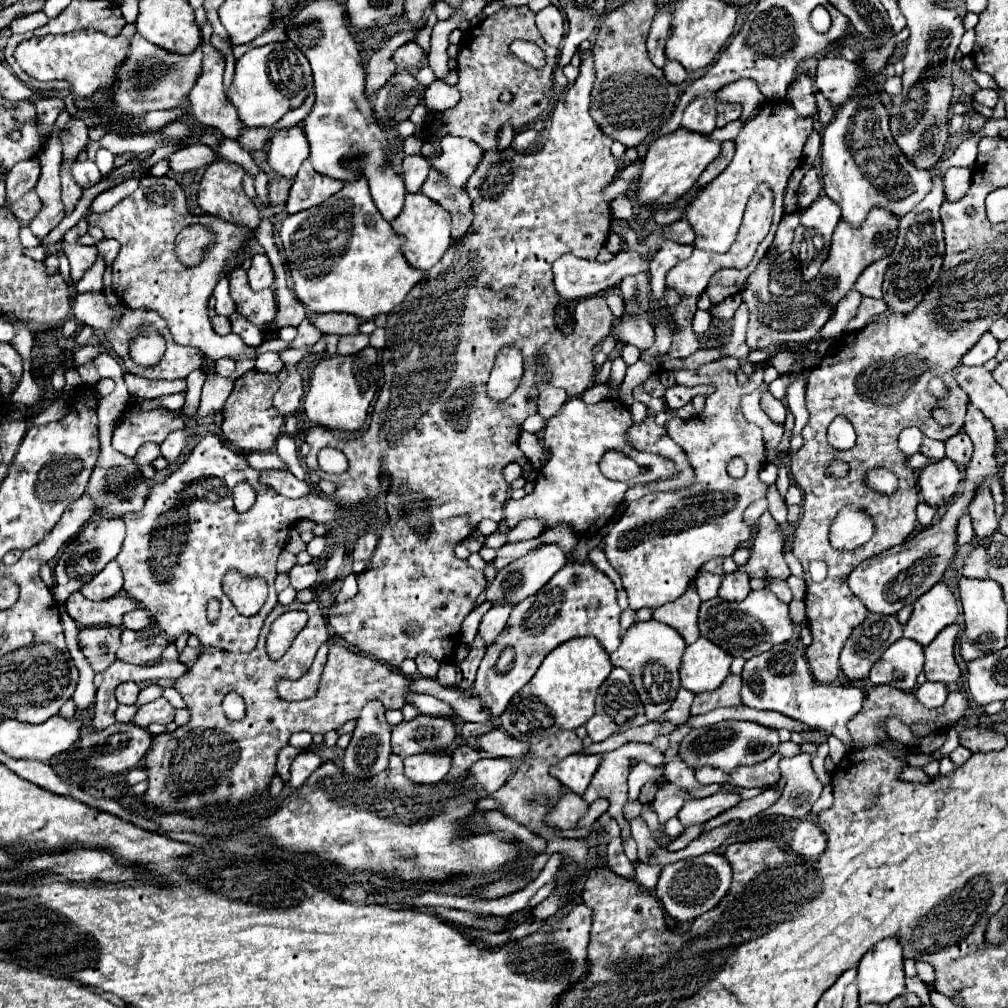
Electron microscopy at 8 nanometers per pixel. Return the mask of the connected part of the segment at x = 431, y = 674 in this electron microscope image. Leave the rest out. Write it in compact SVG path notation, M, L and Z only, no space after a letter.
M418 656L416 658L416 666L418 666L418 672L422 676L426 676L426 678L436 678L438 668L440 668L440 664L430 656Z

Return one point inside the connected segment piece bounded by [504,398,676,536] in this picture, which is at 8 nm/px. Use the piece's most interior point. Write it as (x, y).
(570, 488)

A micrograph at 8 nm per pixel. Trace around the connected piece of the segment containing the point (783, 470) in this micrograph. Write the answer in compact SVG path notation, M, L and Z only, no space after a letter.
M784 464L784 466L778 466L778 480L776 480L776 486L778 486L778 492L782 492L782 496L786 496L786 490L790 486L790 468Z

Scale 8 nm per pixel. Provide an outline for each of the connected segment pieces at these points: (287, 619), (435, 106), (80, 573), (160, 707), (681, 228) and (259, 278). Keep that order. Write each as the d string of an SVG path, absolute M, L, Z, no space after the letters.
M296 610L296 612L286 612L282 614L270 628L268 634L268 656L273 660L278 660L284 656L284 652L290 648L292 640L296 634L306 626L306 612Z
M434 80L430 86L424 88L424 106L428 110L436 110L436 112L442 112L442 110L448 110L452 106L458 104L460 96L458 96L458 90L454 86L448 86L440 80Z
M110 518L110 520L98 520L92 522L88 526L84 526L84 530L64 548L56 568L54 568L54 578L56 578L56 586L54 586L54 598L58 604L64 604L66 598L80 590L86 582L90 582L110 560L114 560L120 552L124 540L124 524L122 518Z
M158 698L150 704L144 704L138 708L136 718L132 720L132 724L138 724L140 728L148 728L152 722L158 724L170 724L174 720L174 708L166 698Z
M674 222L670 228L670 240L694 246L694 232L688 222Z
M256 254L248 270L248 284L252 290L264 290L274 284L274 272L266 254Z

